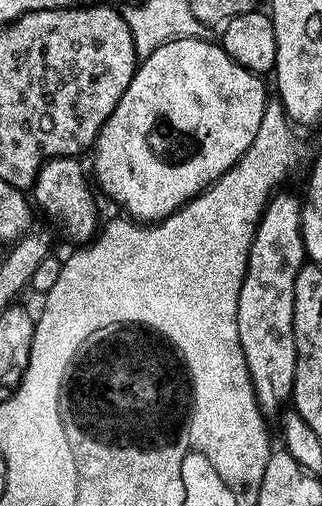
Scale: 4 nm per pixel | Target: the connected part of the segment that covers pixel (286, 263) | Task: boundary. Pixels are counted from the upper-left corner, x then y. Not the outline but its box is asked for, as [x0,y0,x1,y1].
[238,195,306,414]

